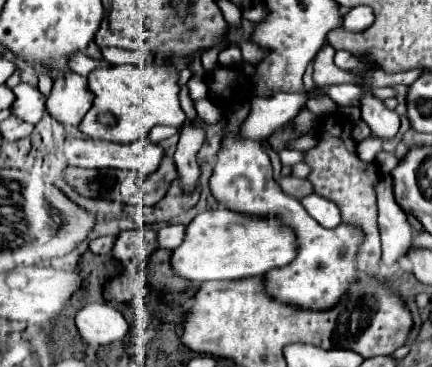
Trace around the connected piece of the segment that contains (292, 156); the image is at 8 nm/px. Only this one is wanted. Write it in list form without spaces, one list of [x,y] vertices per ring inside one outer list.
[[[296,149],[280,151],[280,161],[282,161],[282,165],[296,165],[296,163],[304,161],[304,157],[306,157],[306,151],[296,151]]]

